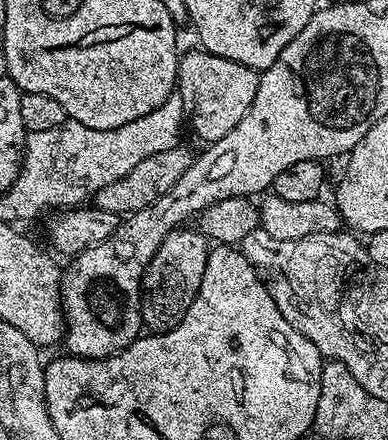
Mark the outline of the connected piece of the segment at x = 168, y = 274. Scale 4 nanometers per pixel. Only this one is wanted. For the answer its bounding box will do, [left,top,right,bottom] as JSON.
[142,226,211,333]

